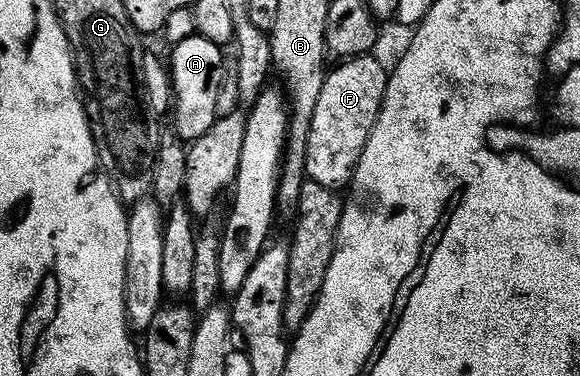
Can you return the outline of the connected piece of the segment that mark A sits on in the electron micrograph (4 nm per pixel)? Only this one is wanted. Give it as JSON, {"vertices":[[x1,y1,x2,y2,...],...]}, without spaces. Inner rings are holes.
{"vertices":[[193,32,185,40,174,43,169,61,170,86,173,91,174,133,184,140,199,138,214,124,217,112,217,96,223,77,221,46]]}

